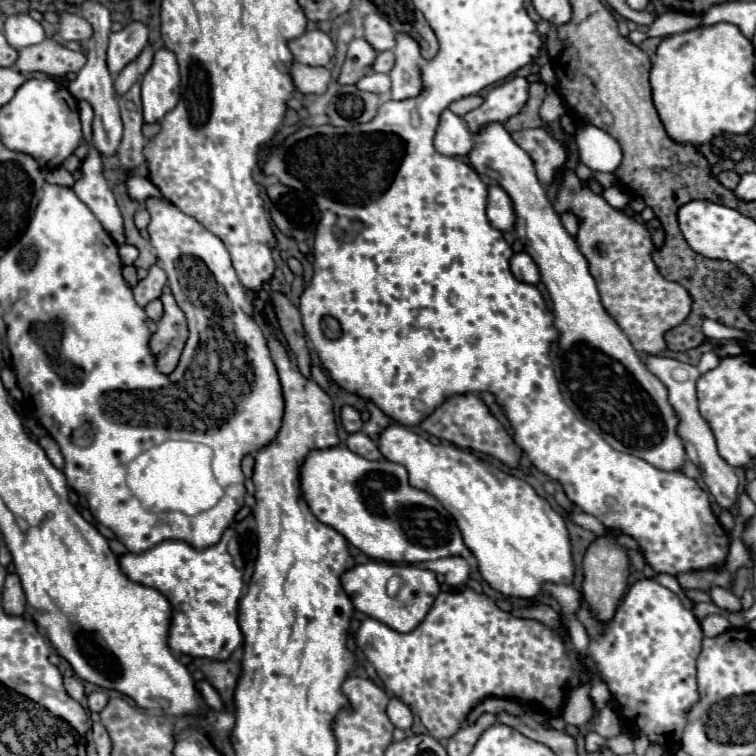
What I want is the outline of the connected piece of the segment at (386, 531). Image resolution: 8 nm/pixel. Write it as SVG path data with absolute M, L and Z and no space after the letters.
M347 446L311 450L301 468L301 492L307 500L309 510L315 518L333 530L337 530L349 544L359 548L373 560L393 562L393 564L415 564L427 560L439 560L447 556L469 556L471 552L463 544L461 532L455 526L451 514L427 492L417 490L407 480L407 470L401 464L389 460L363 460L355 456Z

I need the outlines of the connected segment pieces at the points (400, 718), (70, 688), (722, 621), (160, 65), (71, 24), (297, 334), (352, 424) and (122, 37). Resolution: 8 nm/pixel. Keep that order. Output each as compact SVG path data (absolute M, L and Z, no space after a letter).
M391 698L389 706L387 706L387 716L389 716L391 722L393 722L397 728L401 728L401 730L411 728L411 724L413 724L413 714L411 714L409 706L403 704L399 698Z
M77 676L65 678L65 680L63 680L63 684L65 684L65 690L67 690L67 694L69 694L71 698L75 698L75 700L79 700L79 702L85 698L85 692L83 692L83 682L81 682Z
M711 614L705 620L701 620L701 628L705 636L719 636L723 632L727 632L727 628L731 628L729 620L721 614Z
M169 48L155 52L151 68L141 82L145 122L159 122L179 100L179 68Z
M59 14L59 24L57 24L57 34L63 38L63 40L77 40L77 42L87 42L93 34L93 28L91 24L83 18L83 16L77 16L77 14Z
M273 292L271 296L271 306L277 316L279 328L295 356L297 368L305 378L311 378L311 358L309 358L309 348L307 340L303 336L303 324L301 324L301 314L295 304L291 304L283 294Z
M351 406L341 408L341 424L347 432L359 432L363 428L363 420L361 420L359 412Z
M131 22L121 32L113 32L109 36L107 68L113 76L141 54L141 50L147 46L147 36L149 30L141 22Z

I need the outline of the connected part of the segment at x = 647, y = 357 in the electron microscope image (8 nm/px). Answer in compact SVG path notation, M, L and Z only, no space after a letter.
M643 354L643 362L645 366L663 382L663 386L669 392L669 404L675 410L675 416L679 418L677 424L677 434L685 446L687 458L699 468L703 482L707 484L709 492L715 496L717 504L721 508L731 510L737 504L737 488L739 488L739 480L735 476L735 470L719 456L717 452L717 442L715 436L711 432L711 428L707 426L707 422L701 418L699 410L697 410L697 392L695 392L695 382L701 376L699 370L691 364L683 364L679 360L673 358L665 358L665 356L653 356L653 354Z

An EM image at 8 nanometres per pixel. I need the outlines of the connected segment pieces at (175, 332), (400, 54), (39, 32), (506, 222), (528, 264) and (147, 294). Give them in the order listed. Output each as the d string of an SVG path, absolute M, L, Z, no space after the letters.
M171 294L161 296L163 316L157 322L157 330L149 340L149 350L157 360L157 370L171 374L179 362L181 350L187 340L187 322Z
M397 32L393 54L395 54L395 68L389 72L391 98L405 100L417 96L421 92L419 44L415 44L411 36L403 36L403 32Z
M13 14L5 20L5 30L3 30L7 42L15 48L27 48L33 44L39 44L45 40L43 26L35 22L29 14Z
M489 184L487 192L489 192L489 196L487 196L487 220L489 220L489 224L501 232L513 230L515 214L513 214L513 206L511 206L507 192L497 184Z
M525 252L513 254L511 272L519 282L527 282L527 284L537 284L539 282L539 270L537 270L535 262L531 260L531 256L525 254Z
M151 266L147 278L141 280L141 282L133 288L135 302L137 302L141 308L145 308L151 300L155 300L155 298L161 296L161 290L163 290L165 282L167 282L165 272L163 272L159 266Z

